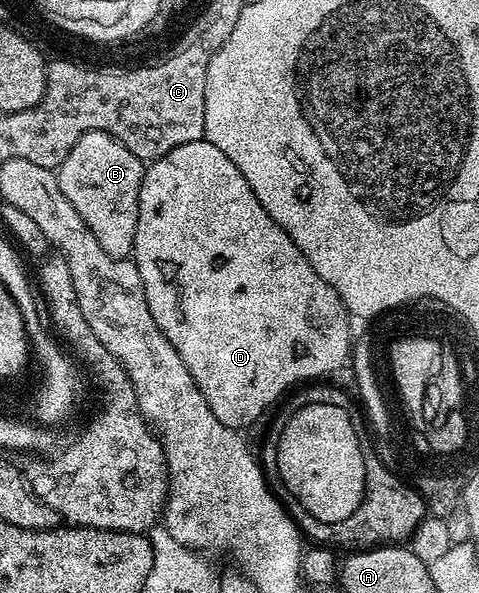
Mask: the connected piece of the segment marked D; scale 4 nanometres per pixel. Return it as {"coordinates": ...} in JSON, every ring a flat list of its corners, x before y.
{"coordinates":[[203,139,184,143,145,166,138,191,138,218,132,260,140,271,140,279,146,288,148,311,152,311,152,319,156,321,156,327,176,349,180,359,184,361,184,367,188,367,212,415,216,415,216,419,220,419,220,423,228,427,239,431,245,430,245,425,252,424,285,389,292,388,297,381,334,373,345,361,347,364,351,360,351,318,346,312,346,304,342,302,340,295,332,286,324,283,324,279,320,279,320,275,312,271,312,263,304,259,300,247,292,243,292,239,275,223,272,215,268,215,268,211,260,207,260,199,252,195,252,187,248,187,248,179,240,175,236,163,232,163,232,159,228,159,228,155,224,155,224,151,220,151,220,147,216,147,211,141]]}

